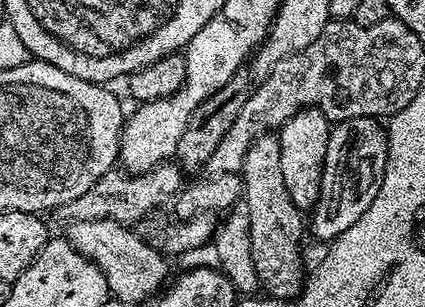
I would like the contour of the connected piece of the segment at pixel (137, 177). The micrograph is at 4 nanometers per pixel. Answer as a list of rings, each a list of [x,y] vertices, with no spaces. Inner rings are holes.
[[[173,164],[159,165],[146,174],[128,174],[117,168],[108,170],[91,189],[83,192],[83,196],[69,203],[67,213],[70,214],[70,219],[79,221],[109,218],[111,221],[135,224],[133,222],[147,217],[152,210],[159,209],[161,202],[169,202],[182,189],[180,173],[182,171]]]

